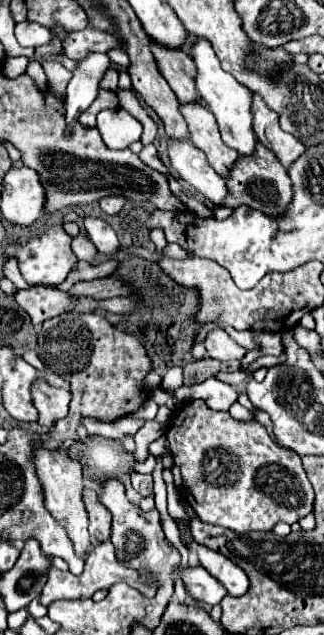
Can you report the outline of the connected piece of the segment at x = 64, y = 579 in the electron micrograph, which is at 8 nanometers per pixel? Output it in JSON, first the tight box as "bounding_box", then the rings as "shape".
{"bounding_box":[40,541,158,607],"shape":[[[104,541],[104,543],[98,543],[98,545],[90,551],[90,555],[86,557],[86,569],[84,569],[82,575],[62,573],[60,569],[52,567],[50,573],[48,573],[48,583],[44,585],[44,589],[42,589],[42,593],[40,593],[40,603],[42,603],[44,607],[48,607],[48,603],[56,601],[56,599],[82,599],[82,597],[92,597],[94,591],[98,591],[98,589],[108,589],[108,587],[112,587],[114,583],[120,583],[120,581],[124,581],[124,583],[128,583],[130,587],[138,589],[138,591],[140,591],[142,595],[146,595],[146,597],[154,597],[156,591],[158,591],[158,583],[156,583],[156,579],[152,577],[152,573],[148,573],[148,575],[144,577],[144,575],[140,575],[136,569],[130,569],[130,567],[122,565],[122,563],[116,559],[116,555],[114,555],[114,545],[112,545],[110,541]]]}

